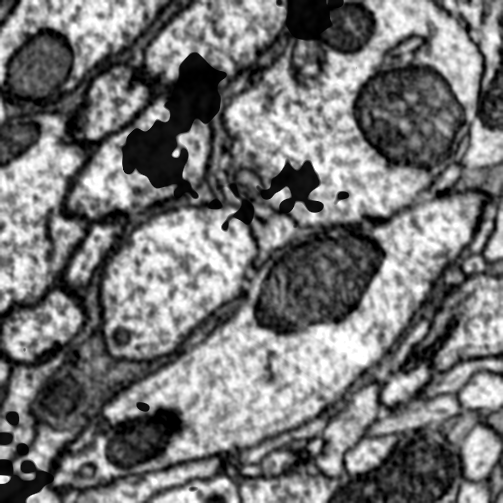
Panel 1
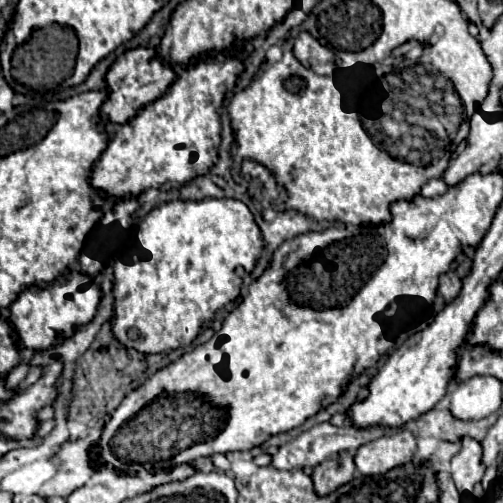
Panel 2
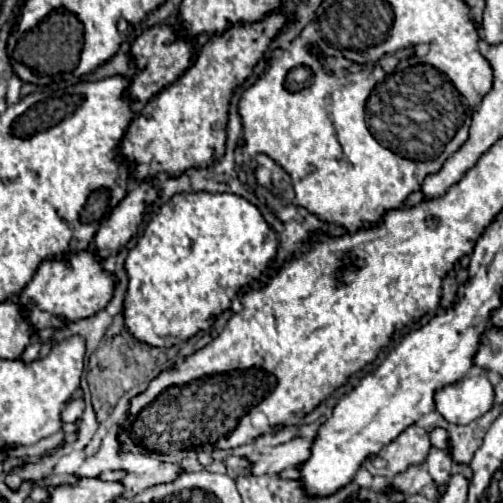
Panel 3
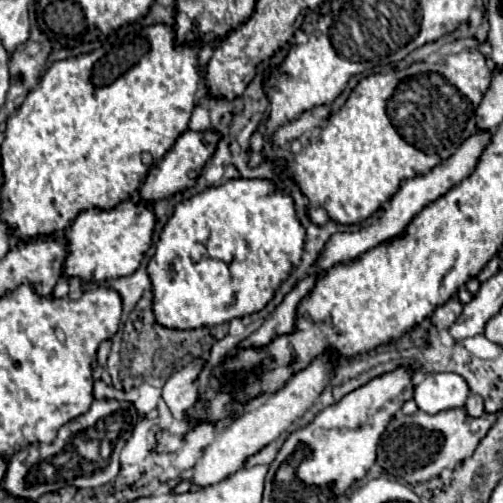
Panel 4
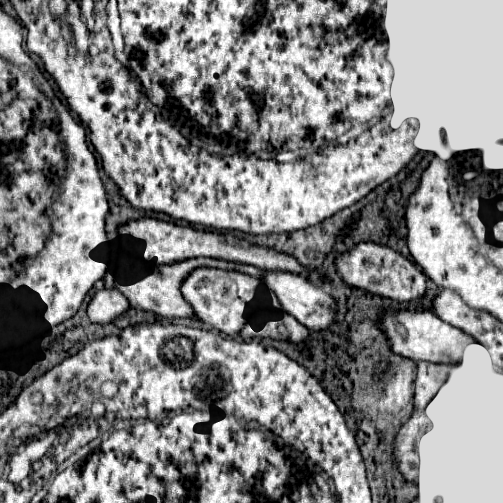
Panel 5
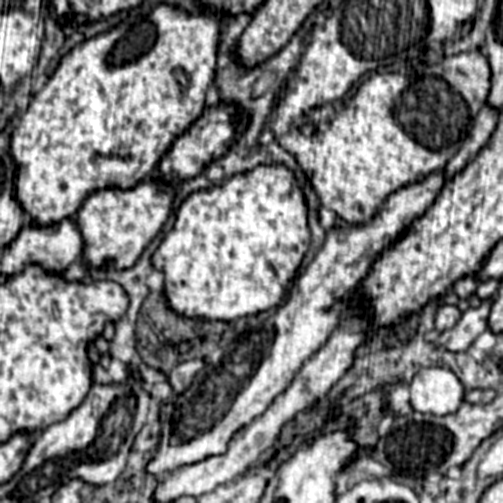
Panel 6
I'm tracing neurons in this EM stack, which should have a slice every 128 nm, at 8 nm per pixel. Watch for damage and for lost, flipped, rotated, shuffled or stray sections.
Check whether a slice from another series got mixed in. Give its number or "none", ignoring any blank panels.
5

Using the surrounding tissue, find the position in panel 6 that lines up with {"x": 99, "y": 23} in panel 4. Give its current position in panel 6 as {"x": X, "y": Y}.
{"x": 99, "y": 23}

